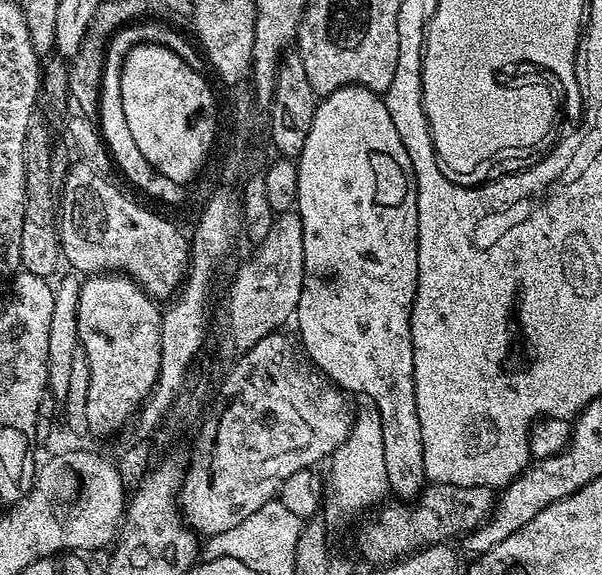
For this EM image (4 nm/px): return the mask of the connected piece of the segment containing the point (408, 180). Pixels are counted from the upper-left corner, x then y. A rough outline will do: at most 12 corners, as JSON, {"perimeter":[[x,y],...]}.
{"perimeter":[[319,102],[296,162],[309,362],[428,486],[418,180],[385,102]]}

